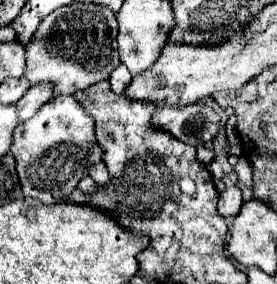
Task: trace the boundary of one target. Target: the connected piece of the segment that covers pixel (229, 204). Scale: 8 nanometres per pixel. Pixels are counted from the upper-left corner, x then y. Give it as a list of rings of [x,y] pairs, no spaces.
[[[237,185],[225,189],[219,197],[219,205],[217,205],[217,211],[221,217],[235,217],[241,209],[243,201],[241,201],[241,189]]]

